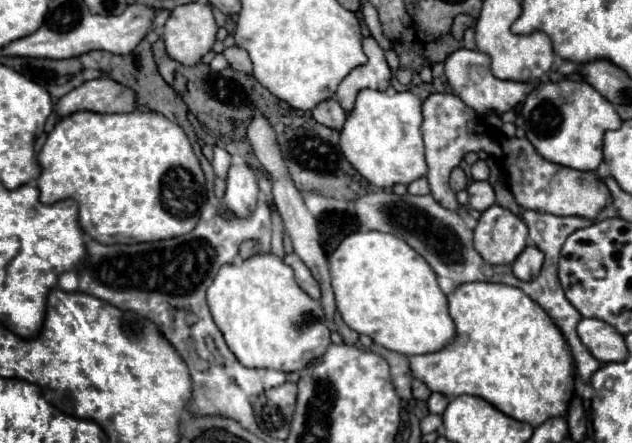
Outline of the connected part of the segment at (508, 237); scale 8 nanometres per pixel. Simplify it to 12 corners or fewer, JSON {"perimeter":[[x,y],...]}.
{"perimeter":[[495,204],[481,214],[473,246],[487,264],[513,264],[527,226]]}

